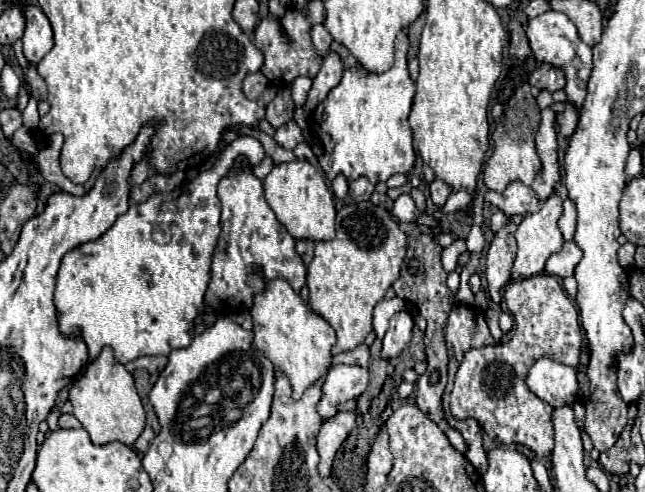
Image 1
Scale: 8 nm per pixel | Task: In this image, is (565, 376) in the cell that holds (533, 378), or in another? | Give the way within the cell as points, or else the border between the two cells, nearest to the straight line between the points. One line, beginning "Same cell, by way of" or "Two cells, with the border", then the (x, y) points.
Same cell, by way of (561, 383)

